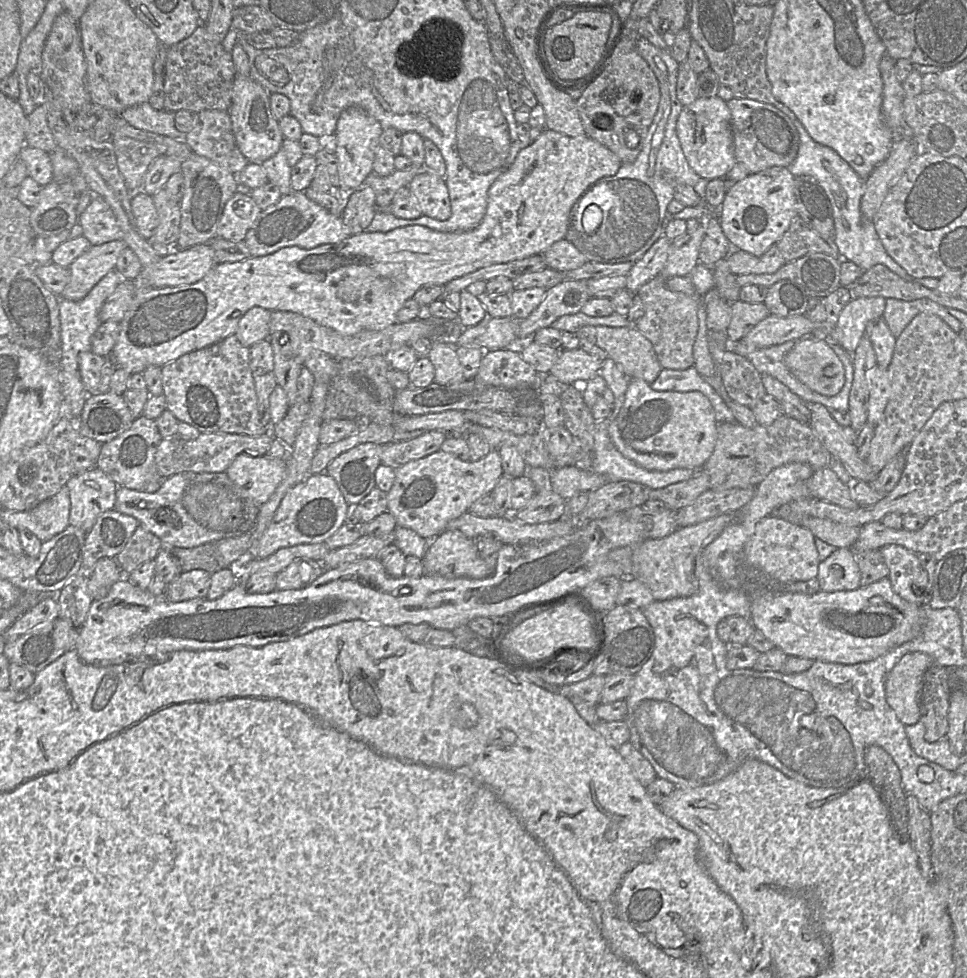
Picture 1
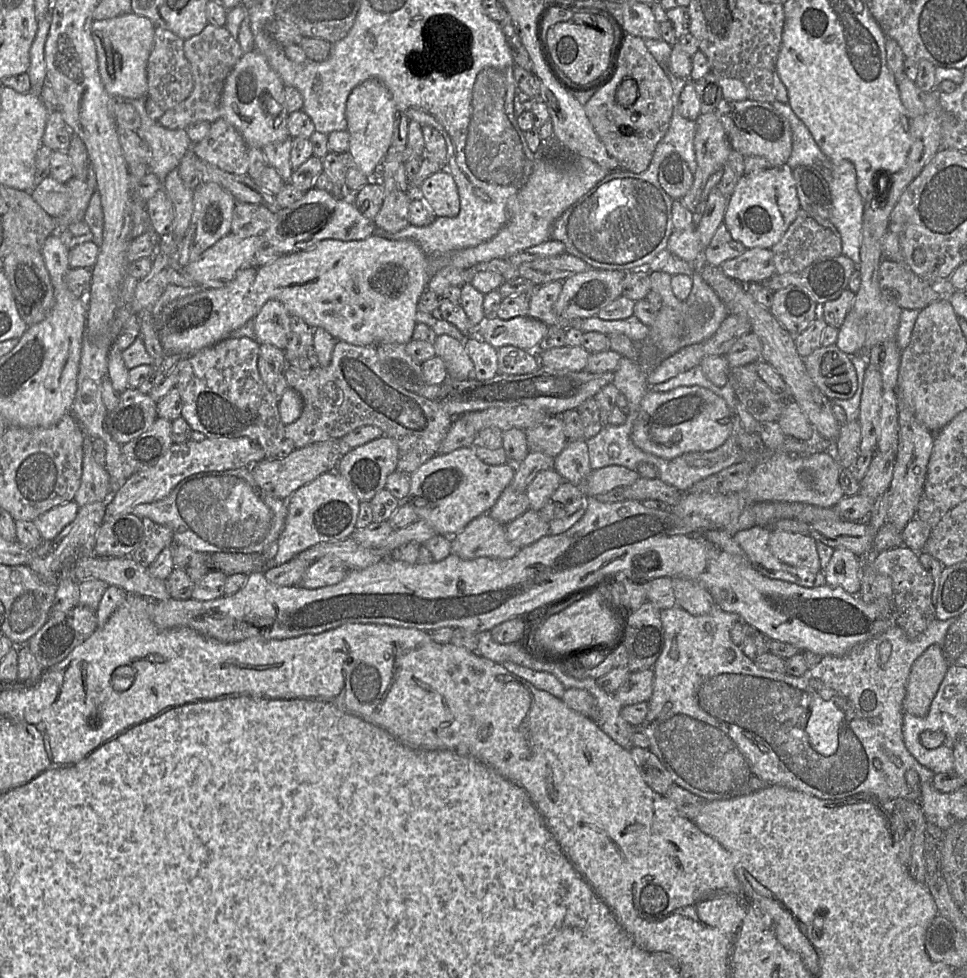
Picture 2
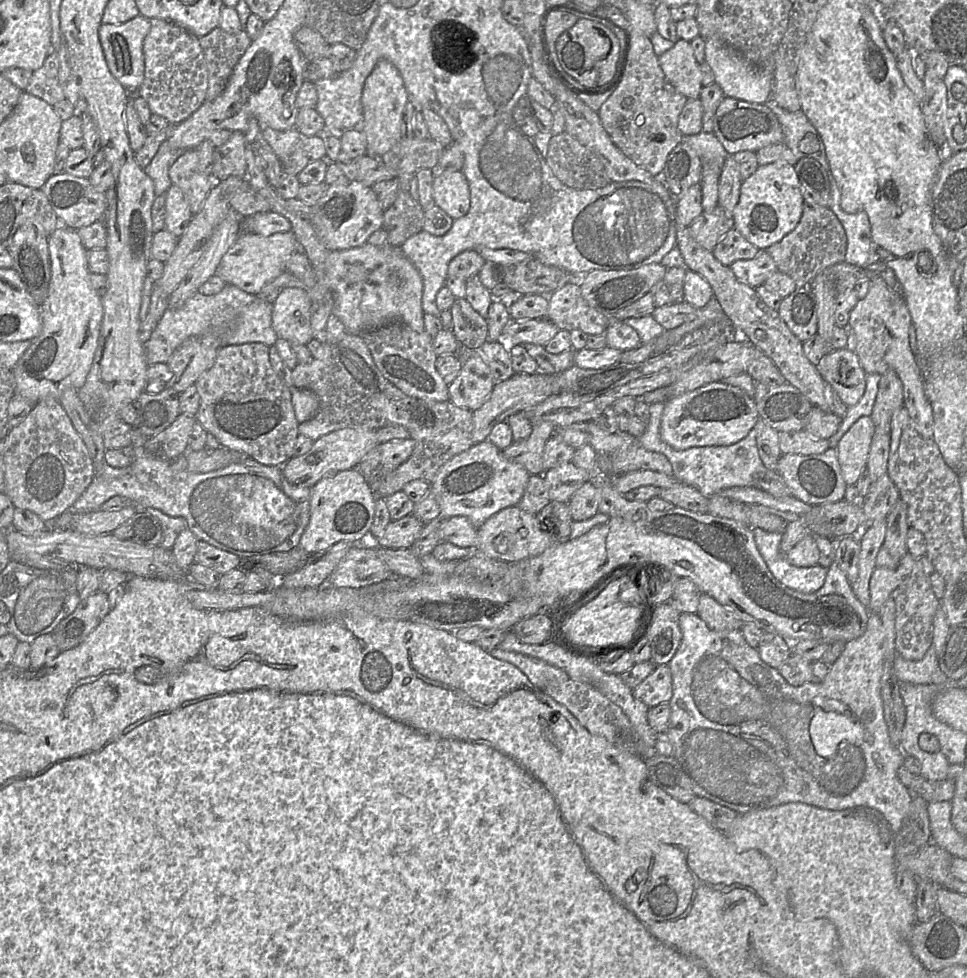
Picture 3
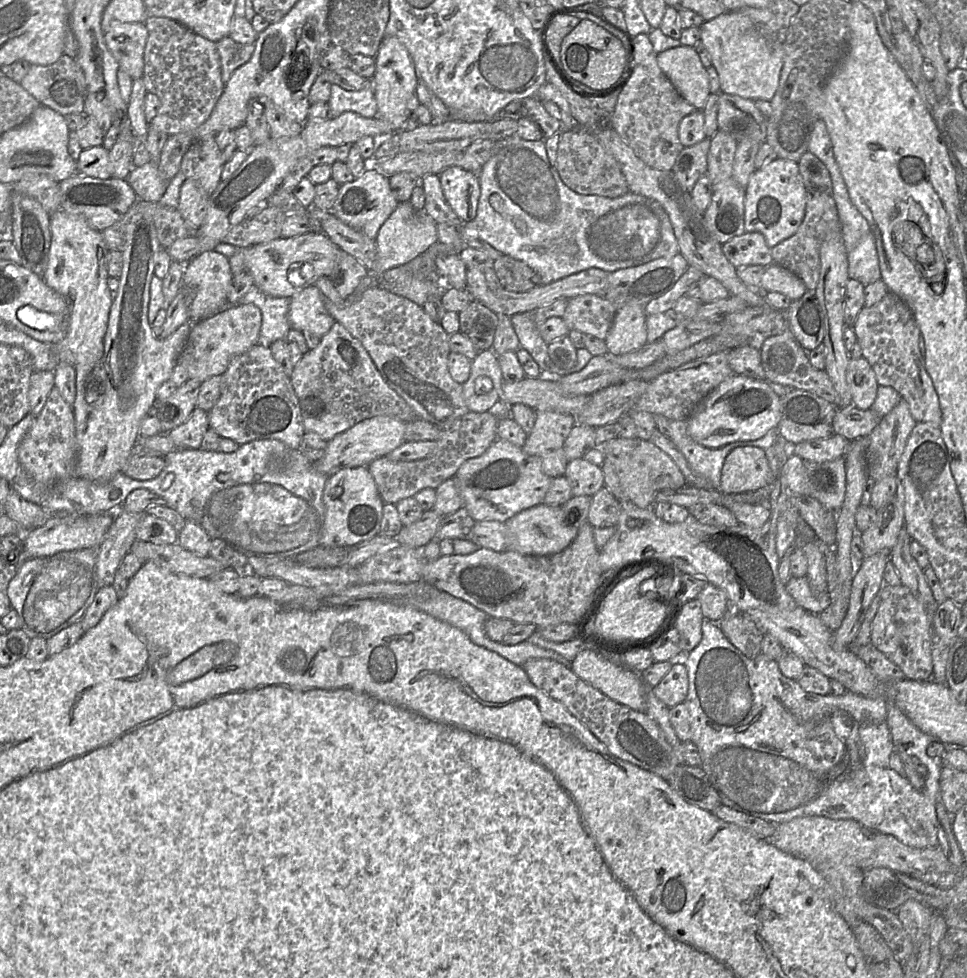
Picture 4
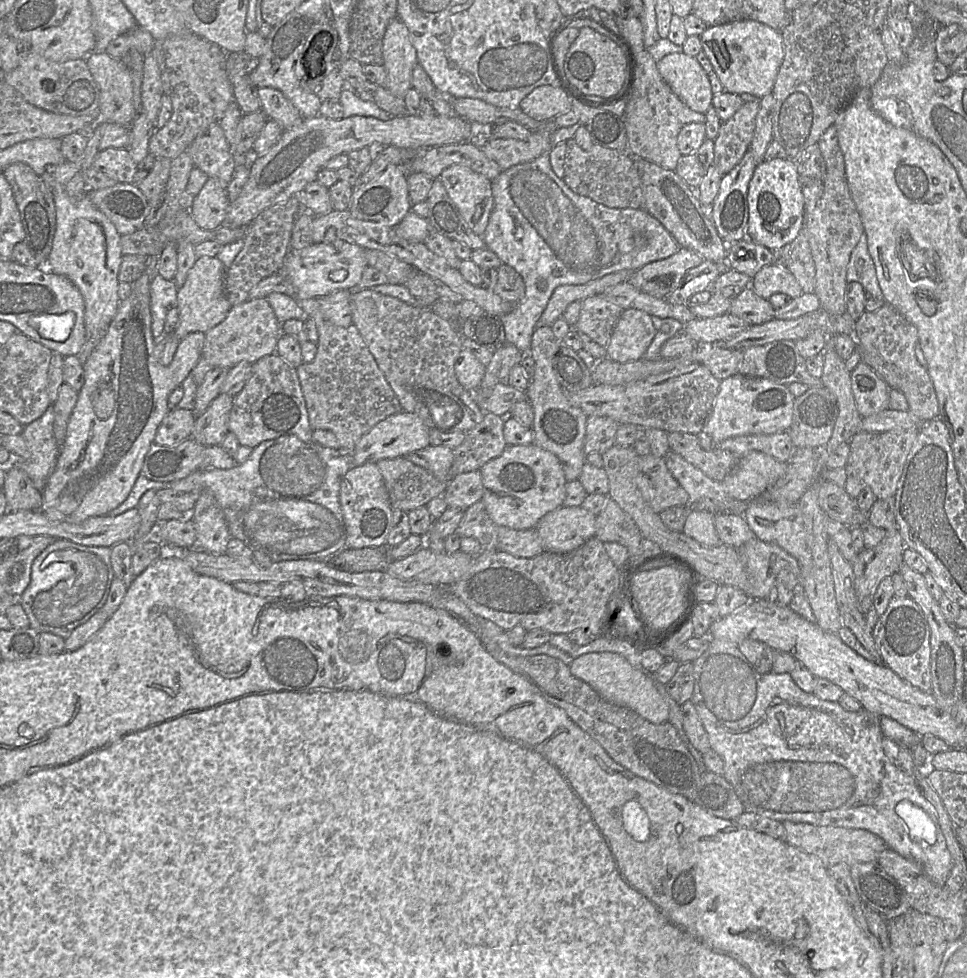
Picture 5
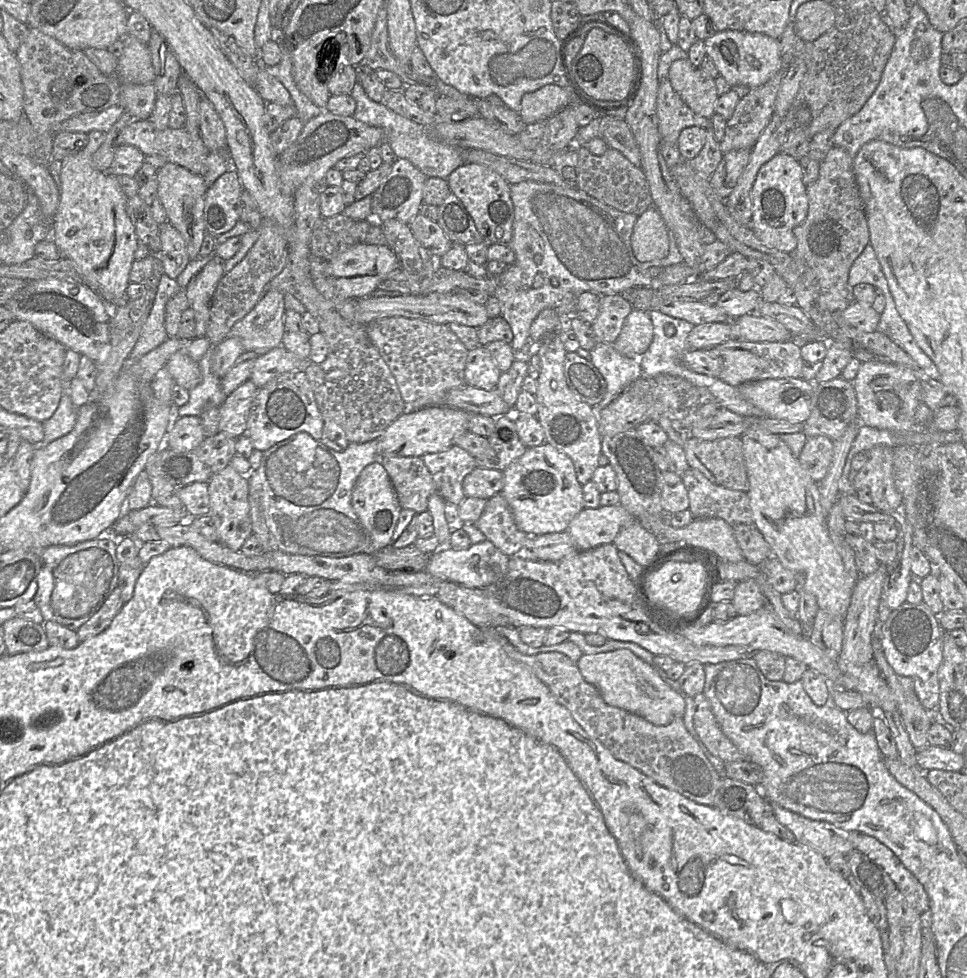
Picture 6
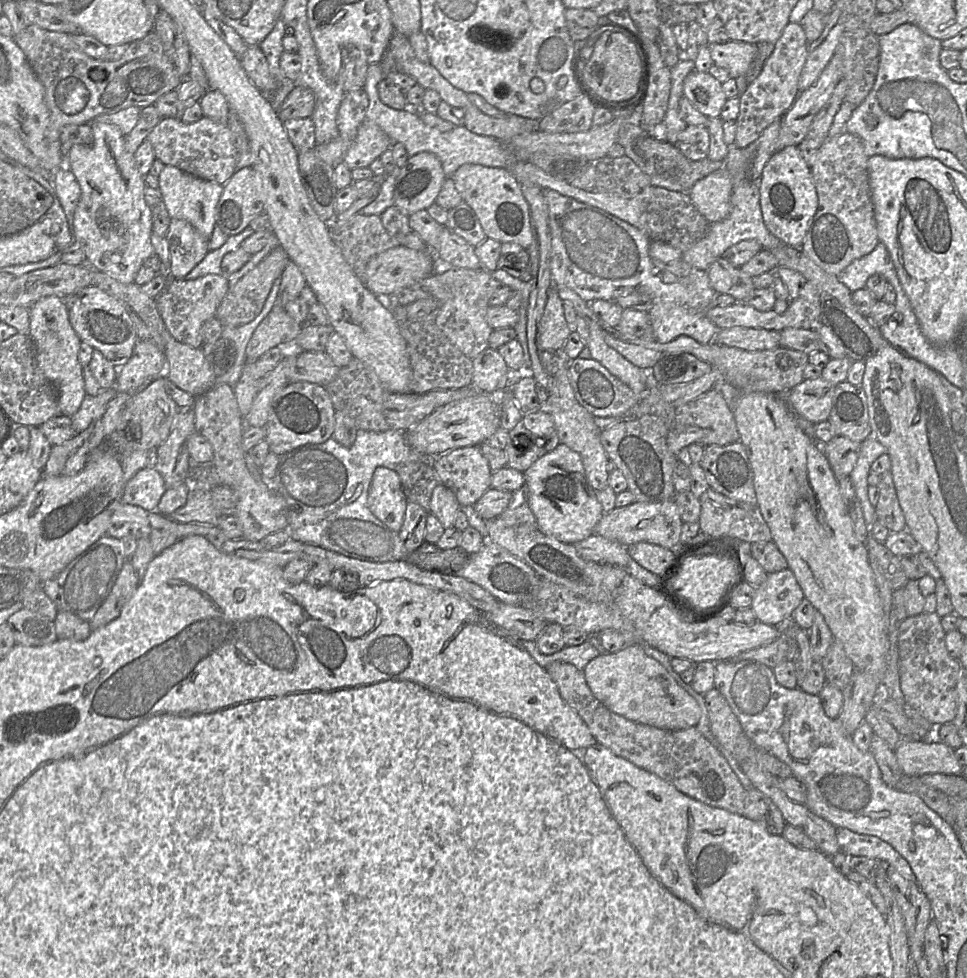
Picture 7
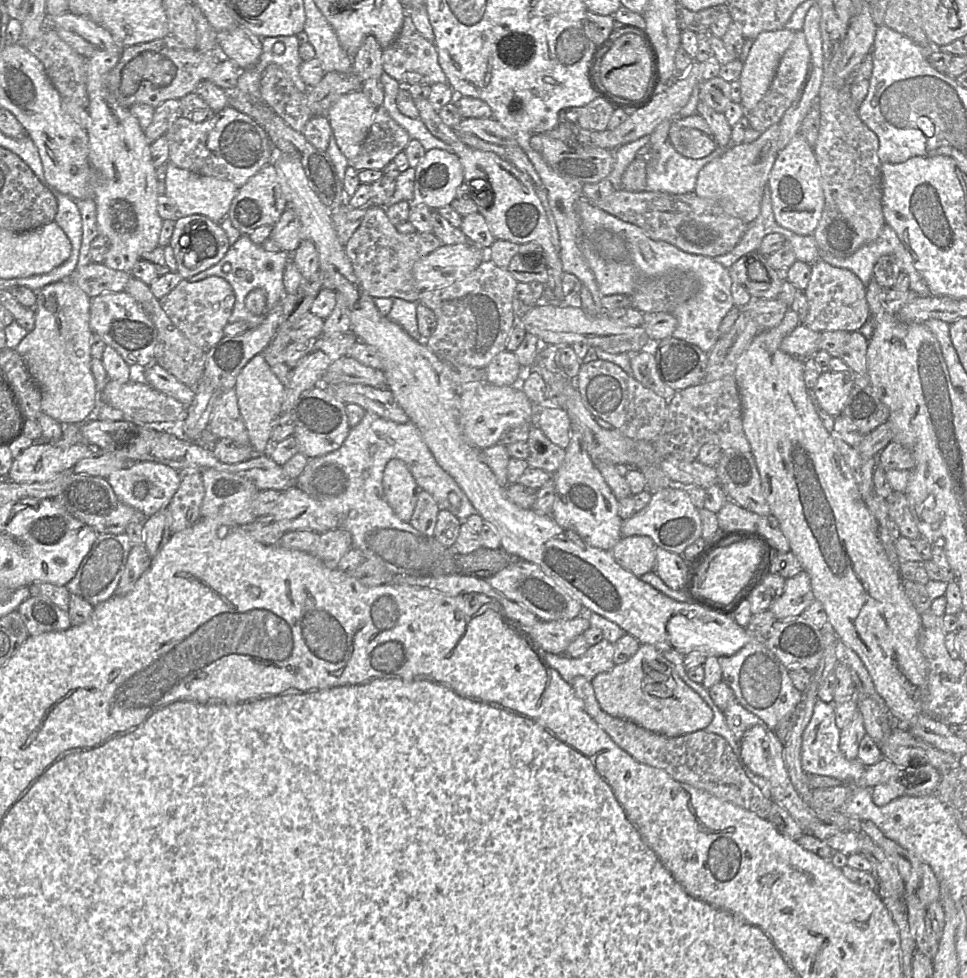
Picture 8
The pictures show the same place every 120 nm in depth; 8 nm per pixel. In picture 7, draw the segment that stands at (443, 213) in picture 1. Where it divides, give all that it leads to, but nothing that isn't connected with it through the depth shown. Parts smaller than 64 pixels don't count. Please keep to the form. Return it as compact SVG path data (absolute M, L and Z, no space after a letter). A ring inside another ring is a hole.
M479 164L460 166L451 178L465 202L473 209L482 229L489 239L502 243L516 243L527 249L530 257L530 272L537 280L539 246L531 221L529 204L522 185L507 168L488 167Z

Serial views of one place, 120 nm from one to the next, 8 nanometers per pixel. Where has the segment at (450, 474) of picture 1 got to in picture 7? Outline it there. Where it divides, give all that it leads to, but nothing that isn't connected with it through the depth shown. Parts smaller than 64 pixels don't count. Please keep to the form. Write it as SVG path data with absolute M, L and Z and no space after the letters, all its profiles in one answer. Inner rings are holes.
M559 444L523 473L528 505L541 532L568 544L574 544L594 534L604 512L596 491L586 479L582 459L577 452Z

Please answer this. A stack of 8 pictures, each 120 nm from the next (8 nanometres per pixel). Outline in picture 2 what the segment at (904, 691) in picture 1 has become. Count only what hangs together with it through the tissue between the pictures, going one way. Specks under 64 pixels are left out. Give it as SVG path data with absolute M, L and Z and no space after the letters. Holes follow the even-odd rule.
M937 644L929 646L912 664L906 685L906 694L902 705L904 713L923 717L929 712L933 698L935 697L950 663L945 659L943 647Z

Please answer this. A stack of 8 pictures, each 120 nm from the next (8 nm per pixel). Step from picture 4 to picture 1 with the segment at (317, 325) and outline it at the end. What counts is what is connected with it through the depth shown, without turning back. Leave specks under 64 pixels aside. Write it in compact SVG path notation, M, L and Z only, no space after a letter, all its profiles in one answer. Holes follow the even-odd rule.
M253 307L240 319L234 333L240 343L250 347L258 341L266 340L269 336L271 311L262 307Z

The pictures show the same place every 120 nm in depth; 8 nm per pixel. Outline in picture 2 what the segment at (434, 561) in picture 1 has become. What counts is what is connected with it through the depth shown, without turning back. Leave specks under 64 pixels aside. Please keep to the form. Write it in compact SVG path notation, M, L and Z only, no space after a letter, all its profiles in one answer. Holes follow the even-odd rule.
M489 514L473 519L460 533L451 537L452 554L463 559L509 559L517 555L520 549L507 540L505 525Z

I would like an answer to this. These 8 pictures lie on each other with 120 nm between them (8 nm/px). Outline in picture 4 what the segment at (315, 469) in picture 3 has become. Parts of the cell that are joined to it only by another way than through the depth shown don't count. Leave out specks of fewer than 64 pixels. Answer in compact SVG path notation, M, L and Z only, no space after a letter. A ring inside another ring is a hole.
M385 415L363 420L327 441L324 455L314 461L315 469L331 476L341 469L368 466L376 458L383 457L405 442L406 422Z

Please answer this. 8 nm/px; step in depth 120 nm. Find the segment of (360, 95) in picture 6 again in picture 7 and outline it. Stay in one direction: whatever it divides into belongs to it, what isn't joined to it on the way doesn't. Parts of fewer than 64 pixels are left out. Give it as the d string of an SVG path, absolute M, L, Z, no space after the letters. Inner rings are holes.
M379 64L369 65L365 86L362 88L369 99L369 105L365 110L366 120L377 124L393 143L403 144L409 156L414 156L421 152L433 153L439 158L447 177L452 176L464 164L479 164L510 169L519 161L515 152L506 143L493 137L475 134L464 125L454 126L452 130L442 132L425 124L413 108L396 110L385 105L378 95L378 84L385 77L386 73Z

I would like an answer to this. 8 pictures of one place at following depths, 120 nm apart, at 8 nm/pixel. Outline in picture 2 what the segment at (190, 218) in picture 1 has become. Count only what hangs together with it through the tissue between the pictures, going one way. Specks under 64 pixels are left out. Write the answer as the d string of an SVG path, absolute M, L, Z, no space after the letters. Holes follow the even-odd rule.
M200 183L193 190L193 213L188 230L179 242L178 263L184 269L205 250L231 233L232 215L236 205L233 195L216 183Z

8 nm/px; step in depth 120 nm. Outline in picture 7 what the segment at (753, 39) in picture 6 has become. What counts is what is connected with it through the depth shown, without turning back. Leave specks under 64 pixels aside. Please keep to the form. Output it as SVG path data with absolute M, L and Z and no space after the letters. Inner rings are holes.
M730 40L723 44L708 44L708 47L714 64L718 67L726 69L731 78L736 79L741 76L746 76L756 64L758 53L757 44Z

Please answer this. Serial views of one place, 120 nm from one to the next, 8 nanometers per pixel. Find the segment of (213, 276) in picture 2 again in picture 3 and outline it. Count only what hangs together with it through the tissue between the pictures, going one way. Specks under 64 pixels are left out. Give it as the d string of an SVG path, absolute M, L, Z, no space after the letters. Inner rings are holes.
M292 231L266 237L239 234L235 243L222 257L215 271L215 276L222 279L227 285L233 285L247 293L258 295L267 283L286 271L287 260L291 254L297 251L302 251L302 249Z

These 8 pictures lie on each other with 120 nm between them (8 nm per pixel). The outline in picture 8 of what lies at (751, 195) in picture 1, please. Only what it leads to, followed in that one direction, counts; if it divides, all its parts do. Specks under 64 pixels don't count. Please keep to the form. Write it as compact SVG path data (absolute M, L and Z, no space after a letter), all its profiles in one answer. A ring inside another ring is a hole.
M801 134L792 137L778 153L769 175L767 188L776 223L798 235L812 235L822 216L825 197L814 148Z

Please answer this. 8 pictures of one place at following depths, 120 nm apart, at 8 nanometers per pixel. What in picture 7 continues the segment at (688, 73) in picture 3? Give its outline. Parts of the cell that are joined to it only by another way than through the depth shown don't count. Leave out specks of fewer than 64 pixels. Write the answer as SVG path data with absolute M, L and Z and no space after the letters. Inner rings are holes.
M696 70L684 79L683 96L708 118L719 117L727 100L721 82L708 72L702 73Z

